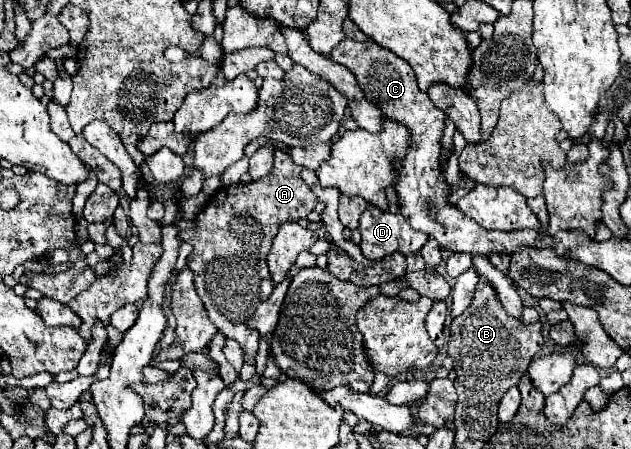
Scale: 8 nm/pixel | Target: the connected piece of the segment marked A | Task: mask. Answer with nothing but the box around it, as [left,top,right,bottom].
[181,152,317,366]

